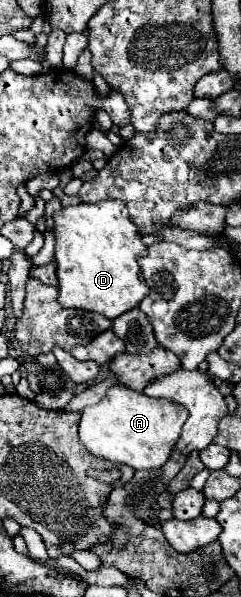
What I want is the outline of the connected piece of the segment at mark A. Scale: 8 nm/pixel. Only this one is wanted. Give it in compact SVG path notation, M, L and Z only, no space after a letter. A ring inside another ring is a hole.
M118 383L110 387L96 405L82 411L78 427L80 441L94 453L94 457L130 465L132 469L160 469L180 437L186 417L188 413L182 407L174 407L166 399L150 399L144 393Z

